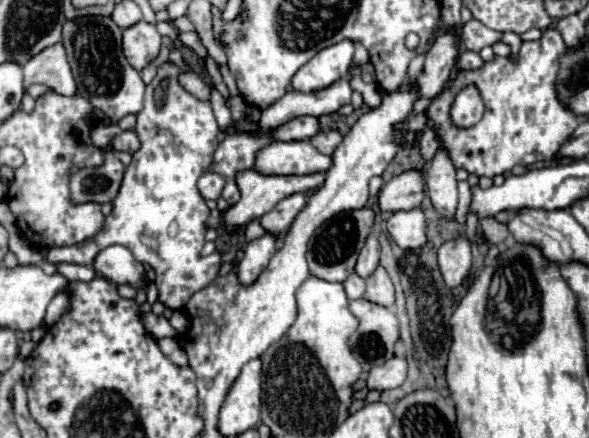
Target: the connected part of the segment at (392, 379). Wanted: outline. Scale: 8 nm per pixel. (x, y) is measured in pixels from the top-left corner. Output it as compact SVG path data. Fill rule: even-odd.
M393 357L379 367L371 367L367 375L367 389L387 391L399 387L407 377L407 363L401 357Z

